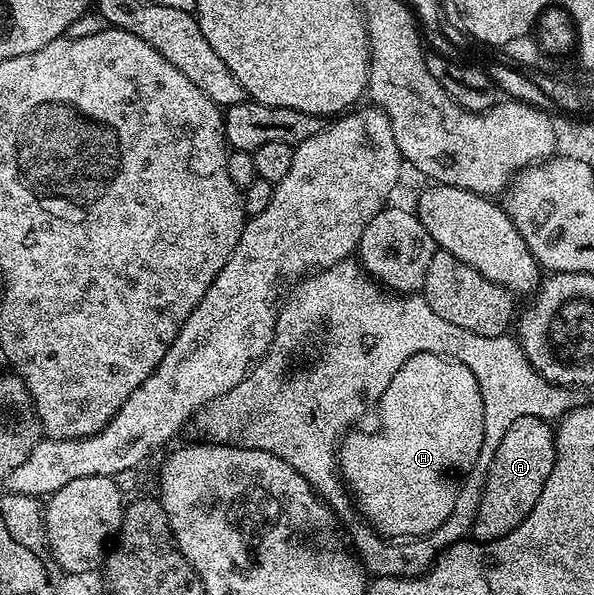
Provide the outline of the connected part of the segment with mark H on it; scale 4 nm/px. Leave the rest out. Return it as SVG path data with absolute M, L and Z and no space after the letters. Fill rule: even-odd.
M421 352L413 355L412 358L408 358L404 366L389 380L388 389L385 390L379 400L378 410L380 410L380 418L386 426L386 434L358 432L359 430L347 432L336 452L341 479L353 495L354 492L358 495L356 504L361 515L369 520L374 525L374 529L382 533L383 536L387 538L421 538L427 536L429 532L436 530L436 526L440 526L446 521L448 514L452 514L452 506L456 506L458 501L459 477L469 471L469 468L479 456L480 446L483 445L483 395L480 394L479 382L476 380L476 376L472 374L472 370L460 363L459 360L453 360L437 352Z

